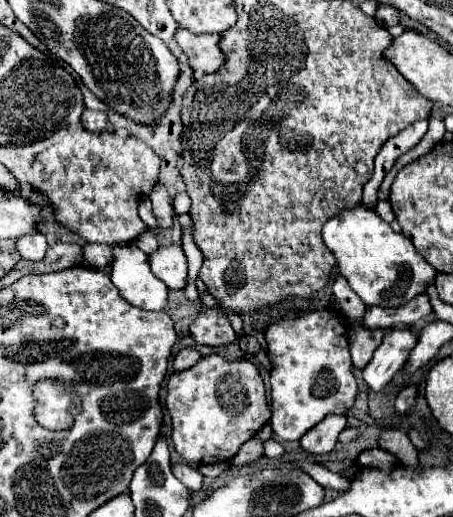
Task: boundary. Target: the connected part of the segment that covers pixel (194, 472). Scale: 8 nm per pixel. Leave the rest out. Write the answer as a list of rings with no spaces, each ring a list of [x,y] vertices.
[[[172,463],[172,471],[174,471],[174,475],[176,475],[188,489],[200,491],[202,479],[204,479],[202,473],[200,473],[200,469],[196,469],[196,467],[192,467],[192,465],[186,465],[186,463],[182,463],[182,465]]]

